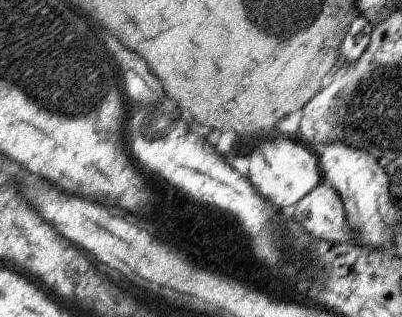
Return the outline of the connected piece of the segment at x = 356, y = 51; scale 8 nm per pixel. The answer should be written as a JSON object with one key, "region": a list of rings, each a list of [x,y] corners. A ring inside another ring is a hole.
{"region":[[[360,17],[356,19],[355,23],[348,29],[347,36],[344,37],[343,47],[340,56],[341,63],[356,63],[363,53],[366,51],[368,44],[371,43],[371,35],[374,31],[374,25],[366,18]]]}

